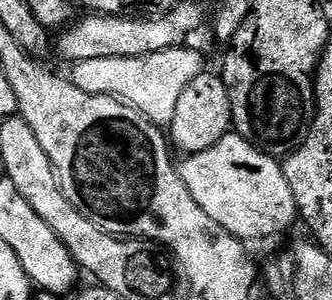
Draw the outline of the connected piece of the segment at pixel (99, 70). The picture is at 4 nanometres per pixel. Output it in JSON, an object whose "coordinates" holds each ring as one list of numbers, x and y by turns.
{"coordinates":[[189,48,164,49,142,57,83,59,72,66,71,80,79,91,87,91,87,95,118,97,134,105,151,123,167,127,173,122,179,95,183,95,183,91,207,69,204,55]]}

